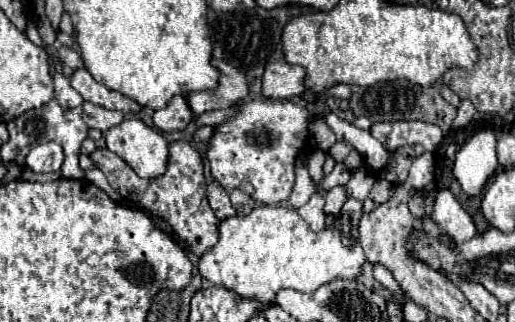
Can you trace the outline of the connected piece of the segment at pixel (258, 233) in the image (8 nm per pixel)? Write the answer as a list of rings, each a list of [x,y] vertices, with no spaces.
[[[262,205],[250,215],[234,215],[218,223],[218,243],[200,257],[198,271],[212,285],[272,303],[280,289],[310,293],[332,279],[354,279],[364,261],[362,247],[346,249],[336,227],[312,233],[296,209]]]

